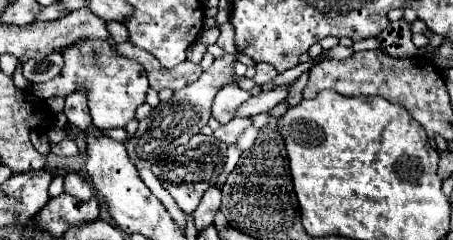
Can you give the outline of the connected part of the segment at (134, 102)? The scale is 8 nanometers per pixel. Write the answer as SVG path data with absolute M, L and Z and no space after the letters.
M83 40L79 44L73 44L67 52L63 52L63 58L65 58L65 66L61 76L43 84L33 84L35 96L47 100L49 96L57 96L57 94L69 96L75 90L87 92L91 118L99 130L125 128L127 122L135 118L135 110L145 102L145 94L149 90L145 68L139 62L119 56L109 42L93 42L93 40Z

